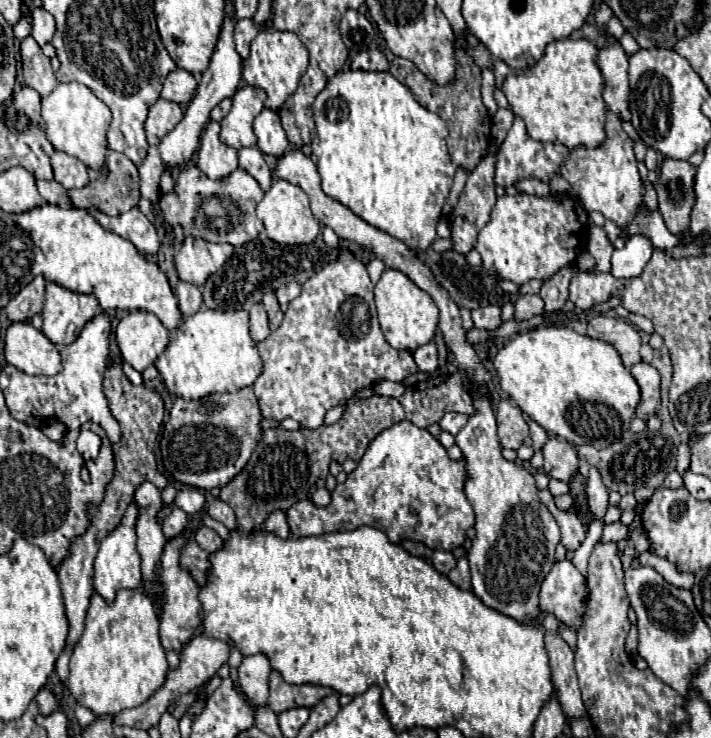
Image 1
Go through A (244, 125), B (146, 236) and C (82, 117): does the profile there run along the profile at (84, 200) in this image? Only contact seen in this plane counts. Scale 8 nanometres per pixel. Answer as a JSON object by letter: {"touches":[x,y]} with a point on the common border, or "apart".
{"A":"apart","B":{"touches":[114,215]},"C":{"touches":[104,159]}}

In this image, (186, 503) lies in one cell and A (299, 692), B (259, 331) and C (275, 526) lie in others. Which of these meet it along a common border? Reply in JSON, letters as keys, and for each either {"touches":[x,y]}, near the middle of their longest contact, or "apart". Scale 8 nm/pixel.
{"A":"apart","B":"apart","C":"apart"}

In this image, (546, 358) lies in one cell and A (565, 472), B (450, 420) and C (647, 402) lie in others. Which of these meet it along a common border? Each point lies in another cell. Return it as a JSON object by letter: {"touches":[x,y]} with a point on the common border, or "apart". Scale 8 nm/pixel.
{"A":{"touches":[560,438]},"B":"apart","C":{"touches":[639,389]}}

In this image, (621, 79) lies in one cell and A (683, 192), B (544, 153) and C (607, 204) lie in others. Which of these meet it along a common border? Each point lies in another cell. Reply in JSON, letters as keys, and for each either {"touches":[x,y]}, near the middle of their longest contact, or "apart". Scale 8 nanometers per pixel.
{"A":"apart","B":"apart","C":{"touches":[613,113]}}

